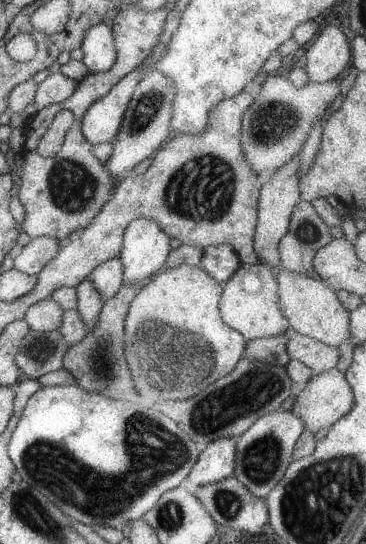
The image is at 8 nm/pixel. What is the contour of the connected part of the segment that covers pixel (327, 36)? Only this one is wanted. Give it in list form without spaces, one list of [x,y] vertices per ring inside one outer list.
[[[327,26],[305,49],[304,69],[308,80],[322,83],[343,74],[349,66],[350,48],[347,38],[335,26]]]

